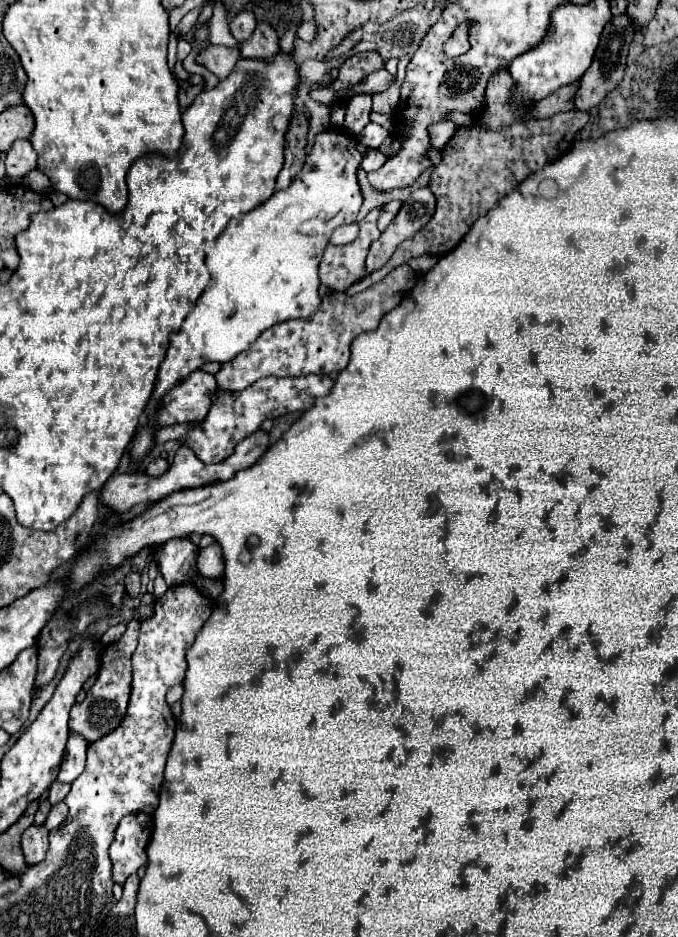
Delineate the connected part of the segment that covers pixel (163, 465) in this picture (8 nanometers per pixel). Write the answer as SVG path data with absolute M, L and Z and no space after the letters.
M157 457L157 459L153 459L149 465L147 465L147 475L153 475L153 477L159 477L159 475L163 475L165 471L167 471L167 467L169 467L169 463L165 461L165 459L161 459L161 457Z

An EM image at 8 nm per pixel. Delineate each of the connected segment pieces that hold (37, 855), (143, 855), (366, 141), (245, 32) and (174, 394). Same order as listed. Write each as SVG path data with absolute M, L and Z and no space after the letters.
M31 825L31 829L27 829L23 833L21 839L21 849L25 855L25 863L27 865L35 865L39 861L43 861L47 849L49 849L49 839L47 839L47 829L41 825Z
M145 813L127 815L115 833L115 841L109 849L113 861L113 881L125 883L131 873L147 865L147 843L153 833L153 819Z
M369 123L363 129L363 145L369 149L379 149L379 145L385 141L385 137L389 137L389 131L377 123Z
M241 11L239 15L235 15L235 19L229 23L231 27L231 33L233 37L241 43L241 41L247 41L251 37L251 33L255 31L257 27L257 17L253 11Z
M201 369L191 373L163 397L157 409L157 423L161 427L167 427L173 423L203 421L211 405L211 395L215 391L217 381L211 373Z

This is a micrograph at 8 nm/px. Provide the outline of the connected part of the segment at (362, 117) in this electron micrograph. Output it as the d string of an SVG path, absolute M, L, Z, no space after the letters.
M359 93L359 95L349 99L347 115L345 115L345 121L343 121L343 129L347 133L357 135L369 123L371 97L373 97L373 93Z

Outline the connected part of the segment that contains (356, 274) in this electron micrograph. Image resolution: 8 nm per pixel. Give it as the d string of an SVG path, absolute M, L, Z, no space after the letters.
M381 207L367 213L363 221L359 221L359 237L347 245L333 247L329 245L325 249L323 261L319 265L319 279L323 285L327 285L331 291L345 291L359 279L363 279L365 273L365 257L373 241L381 237L381 231L377 229L377 217L381 213Z

